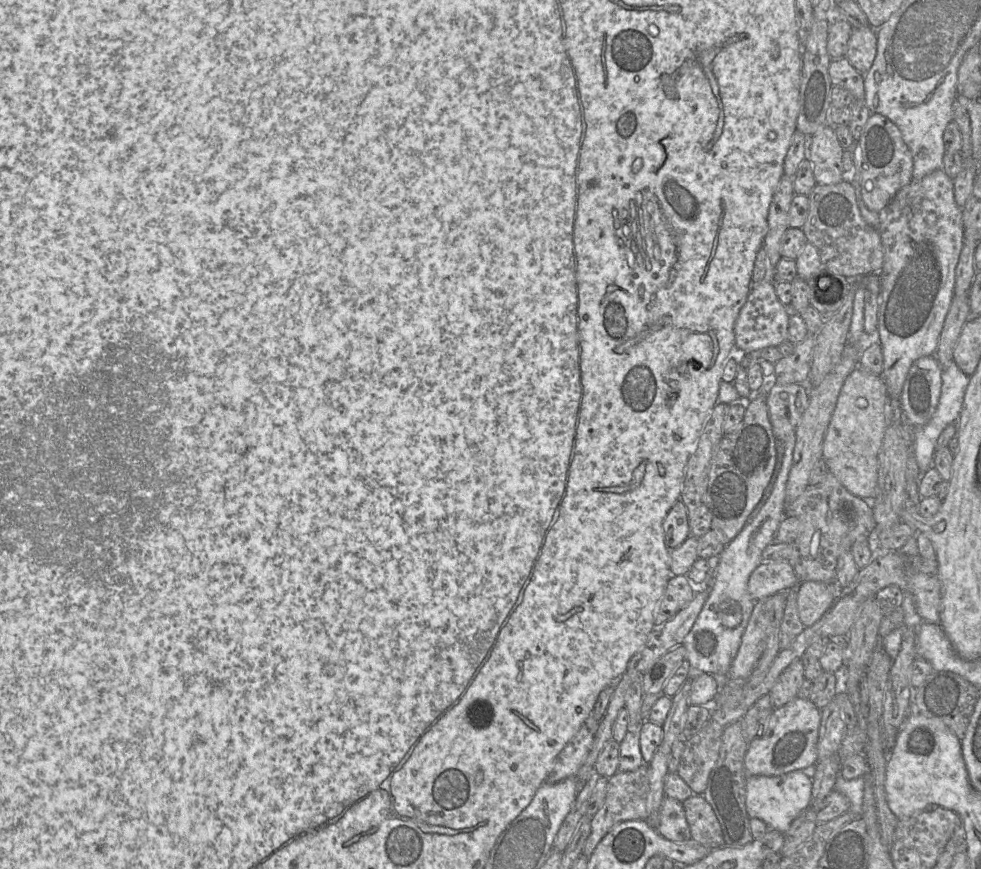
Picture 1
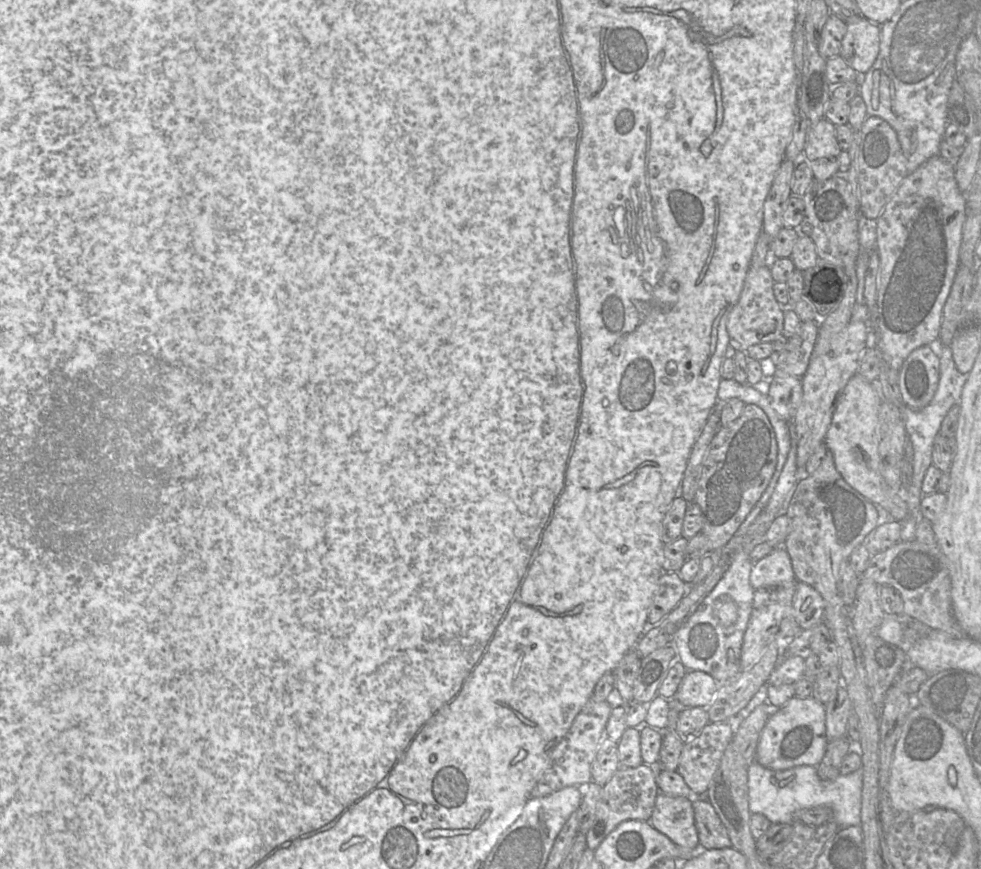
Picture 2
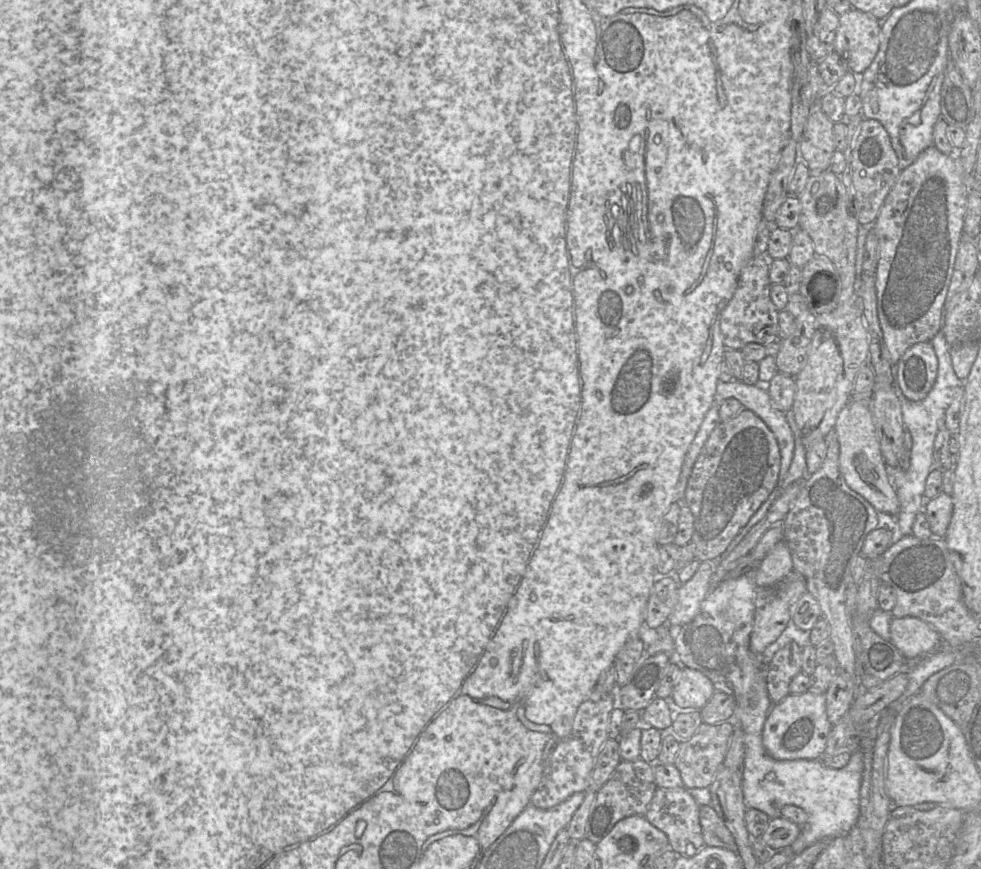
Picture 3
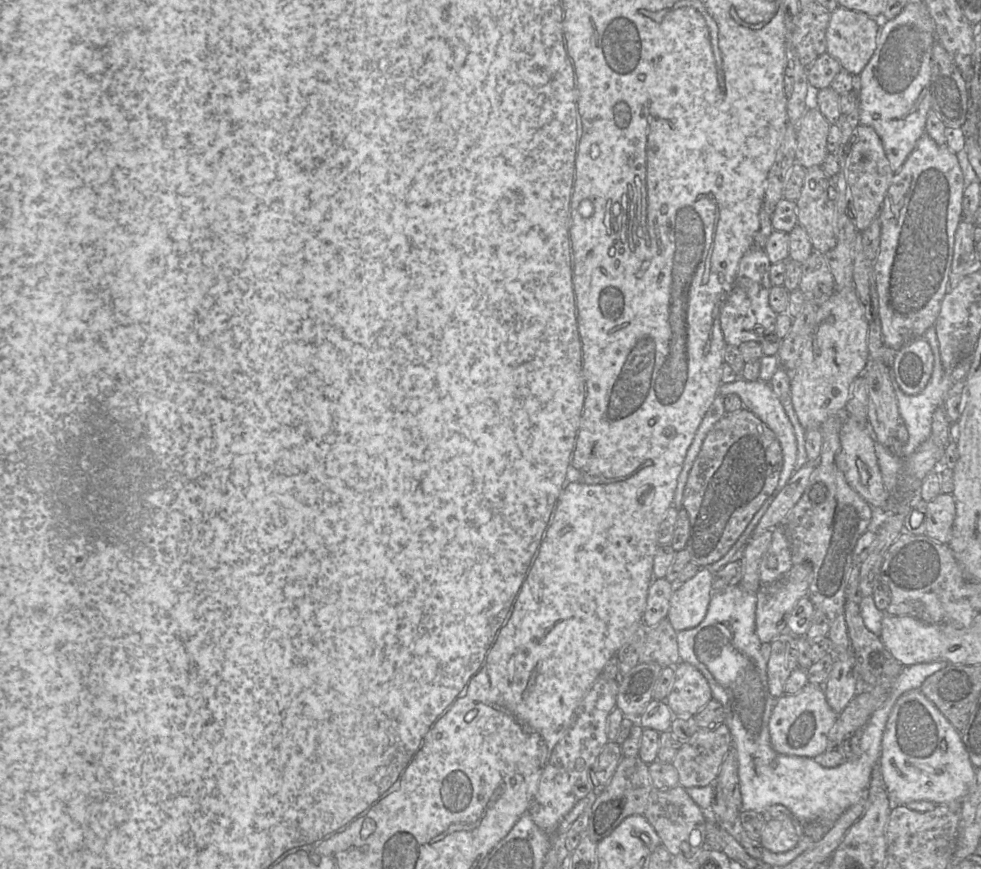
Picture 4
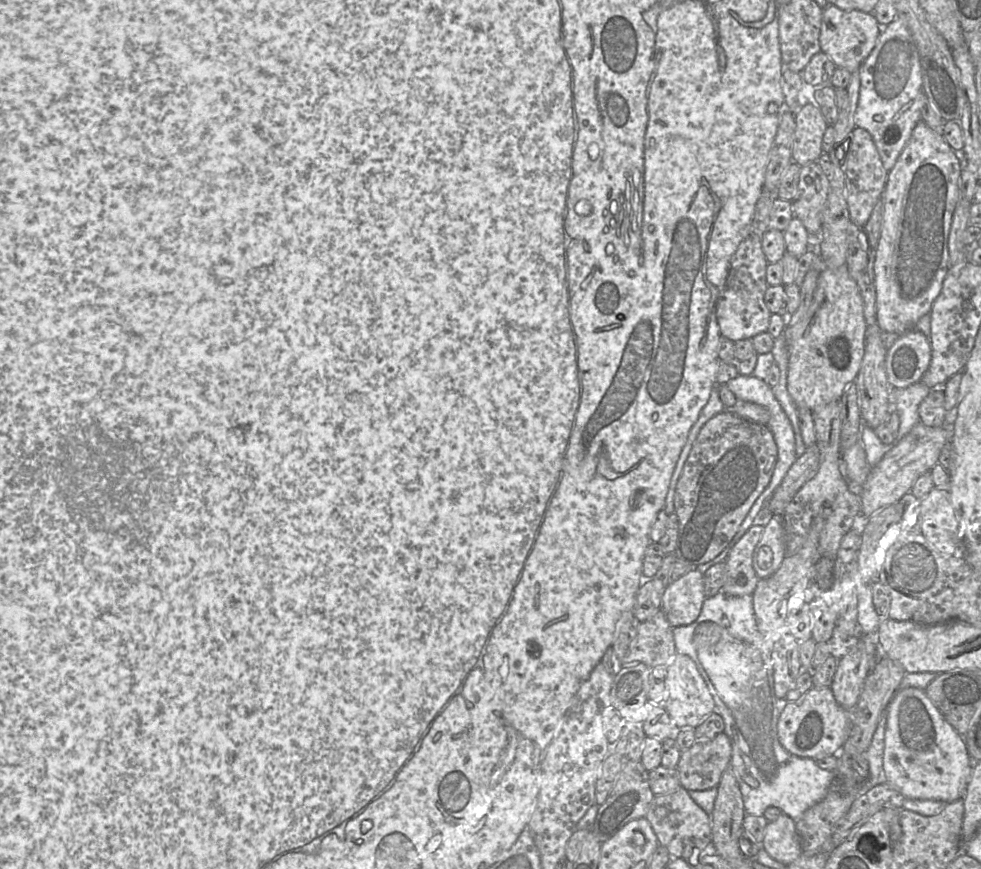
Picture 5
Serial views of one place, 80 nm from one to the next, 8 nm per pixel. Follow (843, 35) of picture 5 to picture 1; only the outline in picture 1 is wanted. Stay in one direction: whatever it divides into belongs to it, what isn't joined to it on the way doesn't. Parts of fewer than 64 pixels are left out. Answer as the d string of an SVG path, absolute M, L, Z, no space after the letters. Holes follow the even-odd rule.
M871 26L854 28L848 41L845 57L861 74L867 74L877 53L876 30Z

